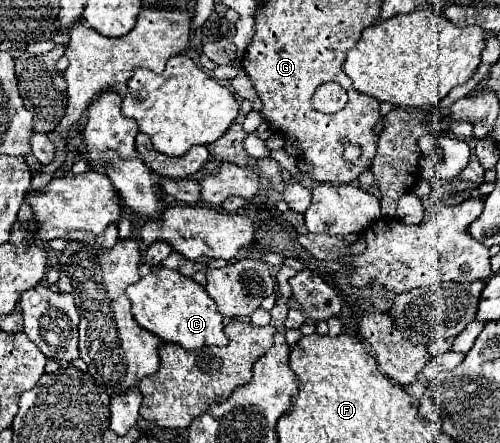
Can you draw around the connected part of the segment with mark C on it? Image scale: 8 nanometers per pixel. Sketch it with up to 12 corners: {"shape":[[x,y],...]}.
{"shape":[[166,267],[126,287],[140,327],[194,351],[226,345],[206,289]]}

